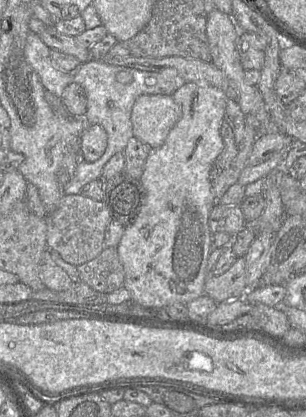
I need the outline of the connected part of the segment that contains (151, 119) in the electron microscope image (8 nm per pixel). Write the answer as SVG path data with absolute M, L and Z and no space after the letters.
M141 95L131 112L133 136L151 149L159 148L180 116L172 96Z

